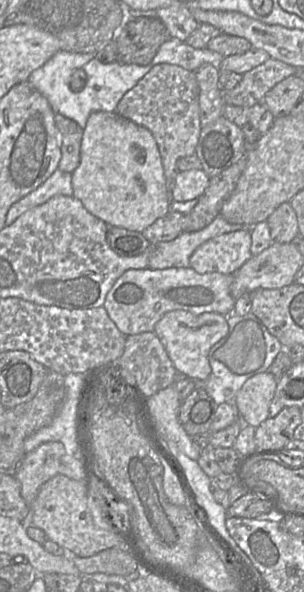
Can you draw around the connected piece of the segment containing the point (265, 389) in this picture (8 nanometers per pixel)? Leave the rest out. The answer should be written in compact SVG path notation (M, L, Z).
M269 372L246 380L237 392L234 405L244 424L258 427L269 417L269 407L277 388L276 378Z

